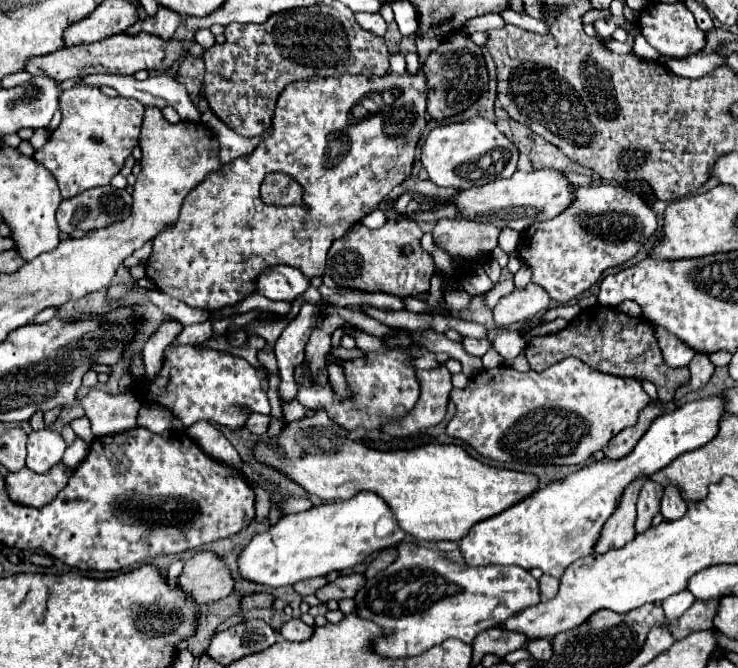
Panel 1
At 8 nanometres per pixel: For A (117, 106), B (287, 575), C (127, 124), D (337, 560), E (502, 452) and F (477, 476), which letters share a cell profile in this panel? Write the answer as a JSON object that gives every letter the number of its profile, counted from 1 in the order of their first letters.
{"A":1,"B":2,"C":1,"D":2,"E":3,"F":4}

